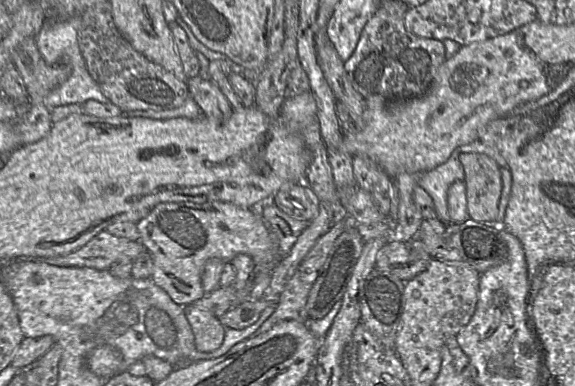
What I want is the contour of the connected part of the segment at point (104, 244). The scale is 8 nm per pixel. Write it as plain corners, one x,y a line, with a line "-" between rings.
102,231
86,245
69,254
32,260
39,260
49,265
59,267
89,267
97,270
108,270
112,265
124,259
135,260
144,251
145,248
140,241
128,240
126,238
114,236
107,231

